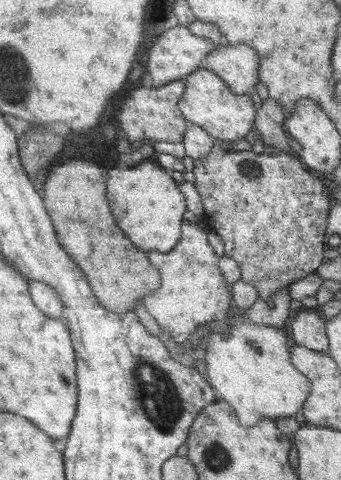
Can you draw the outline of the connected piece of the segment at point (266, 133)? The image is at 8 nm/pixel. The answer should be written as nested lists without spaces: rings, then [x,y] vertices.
[[[273,98],[263,100],[254,120],[254,131],[258,139],[268,146],[273,146],[276,151],[293,152],[288,134],[285,130],[286,112]]]

